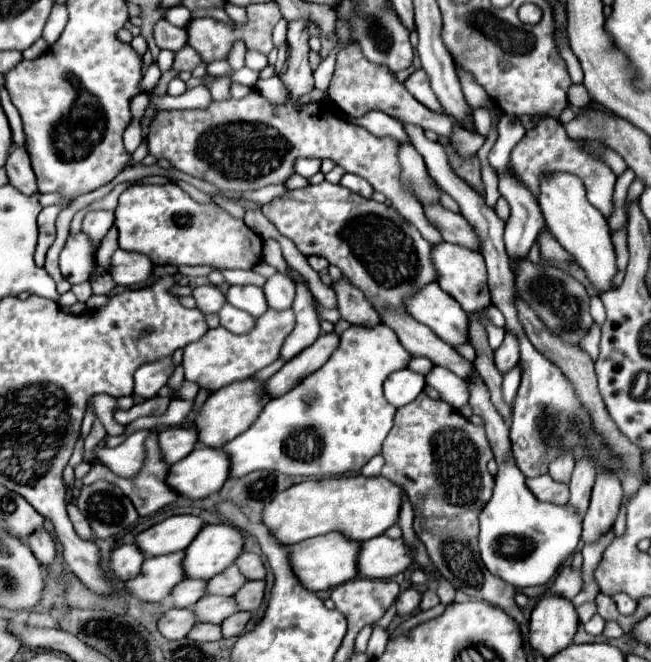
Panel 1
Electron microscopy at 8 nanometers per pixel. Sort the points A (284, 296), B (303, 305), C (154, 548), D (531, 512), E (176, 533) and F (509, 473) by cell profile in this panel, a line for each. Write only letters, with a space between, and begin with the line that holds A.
A
B
C E
D F

